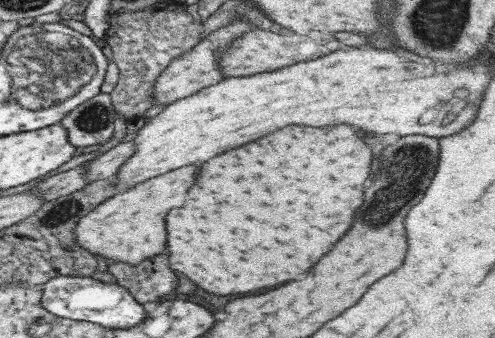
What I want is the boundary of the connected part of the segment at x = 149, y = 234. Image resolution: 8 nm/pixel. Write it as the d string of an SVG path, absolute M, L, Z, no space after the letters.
M190 164L176 168L152 180L146 179L125 191L120 191L96 205L74 226L75 242L93 255L103 256L121 263L136 265L144 258L160 254L166 240L164 216L170 208L178 208L186 202L186 190L196 180L198 166Z

